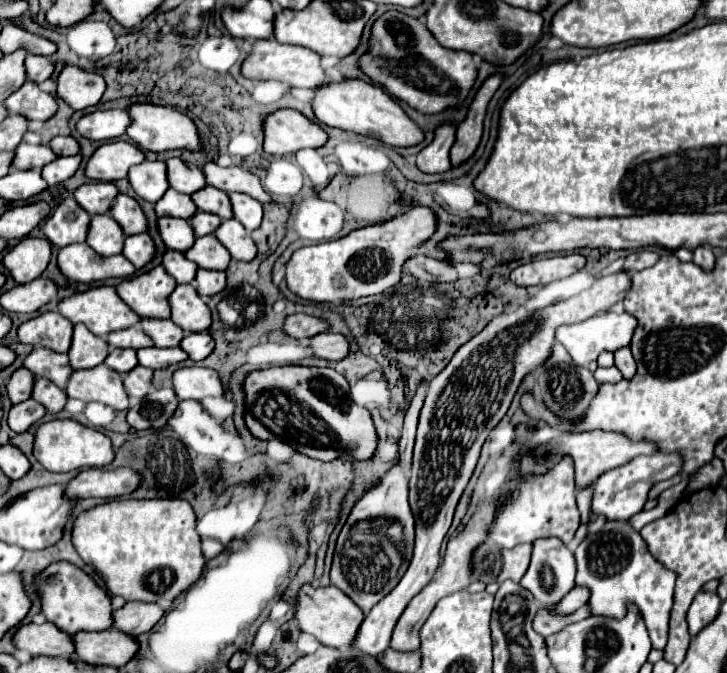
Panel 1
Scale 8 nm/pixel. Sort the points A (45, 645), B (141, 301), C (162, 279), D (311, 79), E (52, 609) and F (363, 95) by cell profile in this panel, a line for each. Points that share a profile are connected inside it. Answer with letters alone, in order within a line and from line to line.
A
B C
D
E
F

